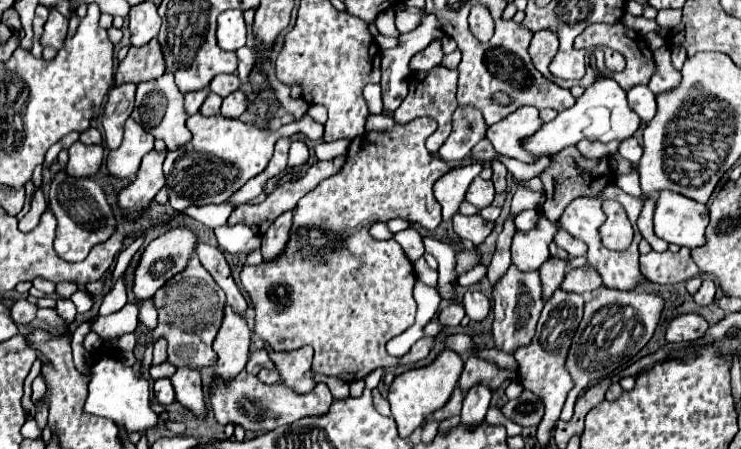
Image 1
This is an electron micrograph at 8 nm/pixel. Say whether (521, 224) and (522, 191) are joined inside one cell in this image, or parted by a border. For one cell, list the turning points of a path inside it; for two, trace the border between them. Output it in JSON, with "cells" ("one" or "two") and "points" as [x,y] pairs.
{"cells":"two","points":[[513,217],[517,216],[519,213],[522,213],[526,210],[540,210]]}

